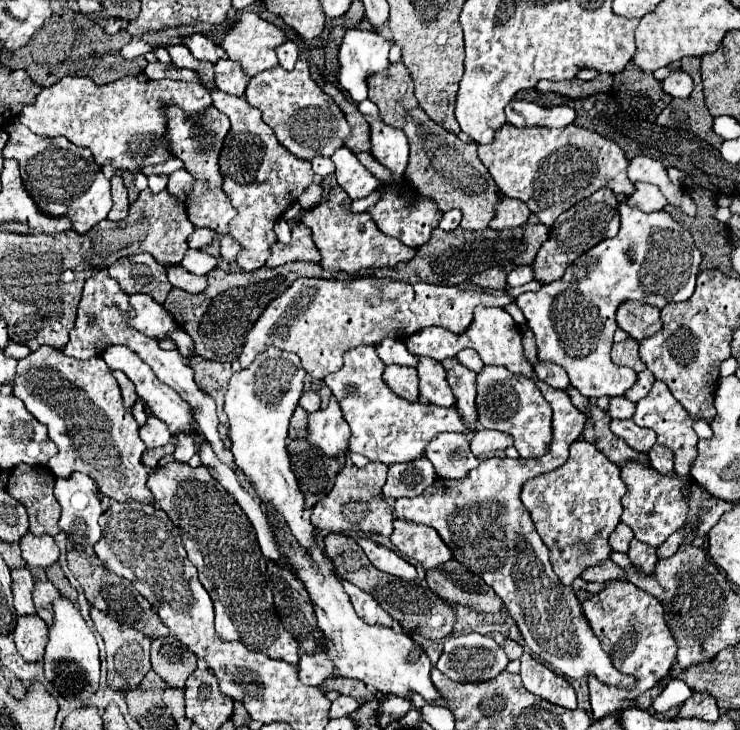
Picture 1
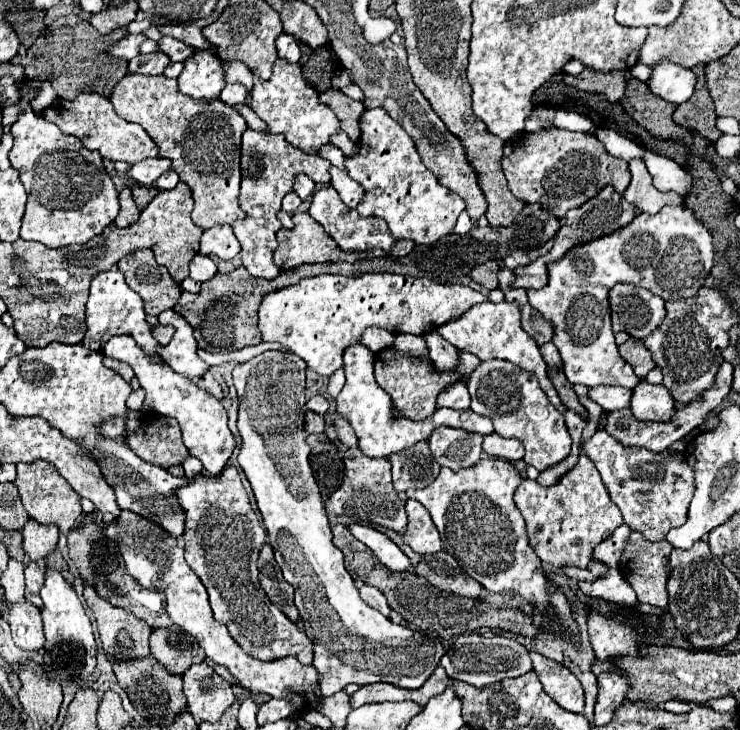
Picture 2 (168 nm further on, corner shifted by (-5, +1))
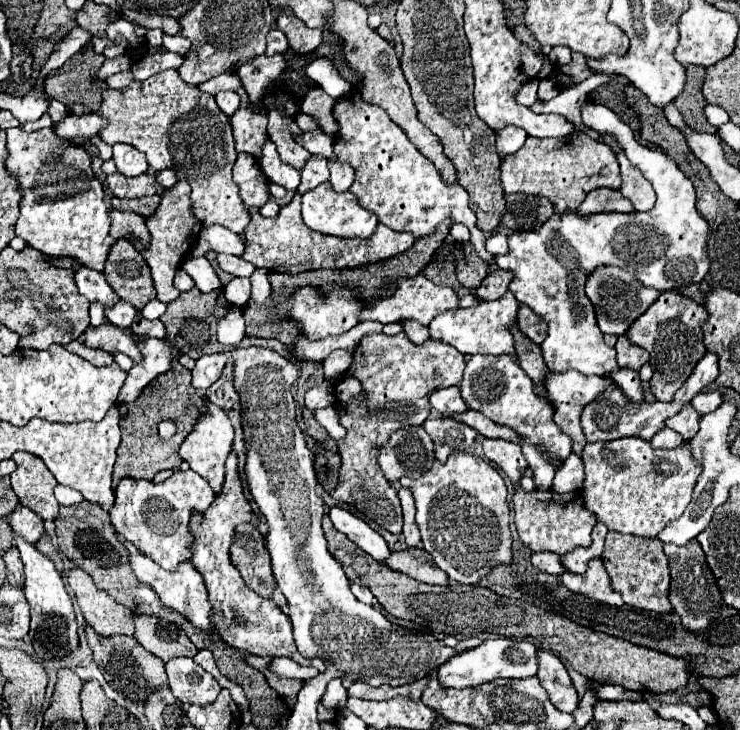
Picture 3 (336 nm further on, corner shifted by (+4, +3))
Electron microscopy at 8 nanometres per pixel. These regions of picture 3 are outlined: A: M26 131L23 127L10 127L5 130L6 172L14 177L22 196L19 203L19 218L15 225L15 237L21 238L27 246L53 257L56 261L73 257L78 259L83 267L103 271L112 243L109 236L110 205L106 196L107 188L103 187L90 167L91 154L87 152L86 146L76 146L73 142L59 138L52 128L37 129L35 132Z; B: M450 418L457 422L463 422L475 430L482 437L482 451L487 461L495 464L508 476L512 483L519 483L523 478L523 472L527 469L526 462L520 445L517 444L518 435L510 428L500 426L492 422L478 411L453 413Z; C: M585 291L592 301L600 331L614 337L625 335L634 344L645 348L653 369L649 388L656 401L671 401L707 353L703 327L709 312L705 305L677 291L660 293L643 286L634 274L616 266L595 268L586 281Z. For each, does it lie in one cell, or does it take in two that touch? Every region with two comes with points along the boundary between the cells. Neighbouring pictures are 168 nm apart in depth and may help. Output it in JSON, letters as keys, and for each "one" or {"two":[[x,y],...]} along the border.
{"A":"one","B":{"two":[[483,438],[498,437],[516,442]]},"C":{"two":[[660,293],[647,310],[629,326],[625,334]]}}

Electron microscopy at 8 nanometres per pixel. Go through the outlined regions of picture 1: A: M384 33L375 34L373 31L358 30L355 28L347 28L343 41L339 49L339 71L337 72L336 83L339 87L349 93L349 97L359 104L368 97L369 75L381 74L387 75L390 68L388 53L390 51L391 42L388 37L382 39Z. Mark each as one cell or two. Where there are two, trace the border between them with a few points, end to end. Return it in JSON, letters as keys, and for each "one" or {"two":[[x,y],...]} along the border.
{"A":"one"}

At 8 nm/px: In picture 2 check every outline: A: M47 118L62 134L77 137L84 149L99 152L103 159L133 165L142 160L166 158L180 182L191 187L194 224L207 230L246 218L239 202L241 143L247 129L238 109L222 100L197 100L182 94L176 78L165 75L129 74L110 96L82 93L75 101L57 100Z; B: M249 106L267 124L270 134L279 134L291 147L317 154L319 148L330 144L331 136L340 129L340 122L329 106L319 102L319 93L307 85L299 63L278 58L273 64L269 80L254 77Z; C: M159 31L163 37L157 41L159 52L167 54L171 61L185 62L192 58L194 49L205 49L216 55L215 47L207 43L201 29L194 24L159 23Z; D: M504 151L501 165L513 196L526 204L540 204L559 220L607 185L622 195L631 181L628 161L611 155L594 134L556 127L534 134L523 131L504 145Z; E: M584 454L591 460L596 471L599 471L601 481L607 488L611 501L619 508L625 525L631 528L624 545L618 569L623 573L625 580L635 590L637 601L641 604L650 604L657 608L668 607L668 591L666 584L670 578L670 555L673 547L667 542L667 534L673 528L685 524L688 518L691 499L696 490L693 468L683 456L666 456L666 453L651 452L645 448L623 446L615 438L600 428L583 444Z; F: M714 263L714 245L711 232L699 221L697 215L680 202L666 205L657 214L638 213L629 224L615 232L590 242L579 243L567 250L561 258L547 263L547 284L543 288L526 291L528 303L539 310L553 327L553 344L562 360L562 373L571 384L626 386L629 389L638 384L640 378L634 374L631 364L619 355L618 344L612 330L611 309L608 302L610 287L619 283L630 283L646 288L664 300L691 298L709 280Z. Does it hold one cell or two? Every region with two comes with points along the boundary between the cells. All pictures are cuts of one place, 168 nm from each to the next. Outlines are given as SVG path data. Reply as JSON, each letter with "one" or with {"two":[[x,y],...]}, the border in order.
{"A":{"two":[[108,97],[111,107],[118,115],[136,123],[146,133],[156,145],[158,156]]},"B":"one","C":{"two":[[163,35],[171,35],[193,49]]},"D":"one","E":{"two":[[632,531],[640,531],[651,541],[665,539]]},"F":"one"}

